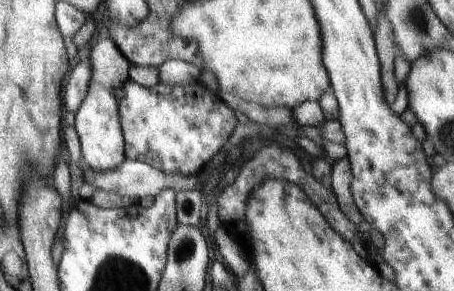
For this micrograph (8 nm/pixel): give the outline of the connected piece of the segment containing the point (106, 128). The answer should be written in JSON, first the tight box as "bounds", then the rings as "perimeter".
{"bounds":[76,37,132,172],"perimeter":[[[112,37],[102,40],[98,39],[90,58],[93,66],[93,77],[88,96],[76,114],[76,128],[81,136],[85,162],[94,170],[108,172],[119,169],[124,164],[124,161],[128,160],[127,137],[123,129],[120,101],[116,98],[114,90],[116,90],[116,87],[124,88],[128,80],[132,78],[132,62],[128,60],[119,44]]]}

